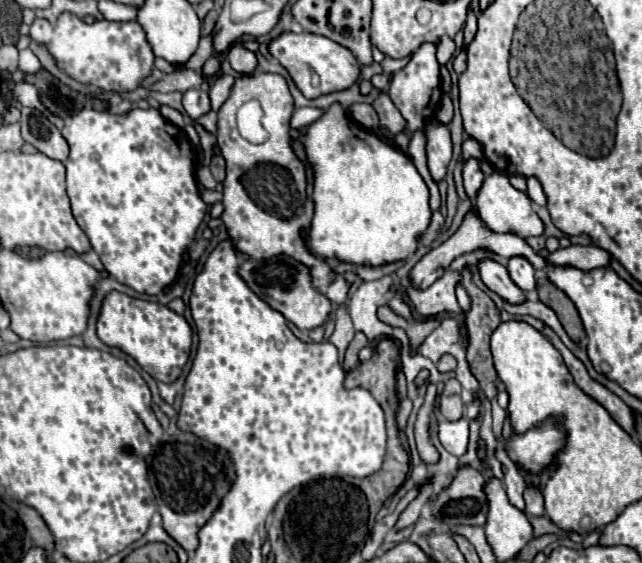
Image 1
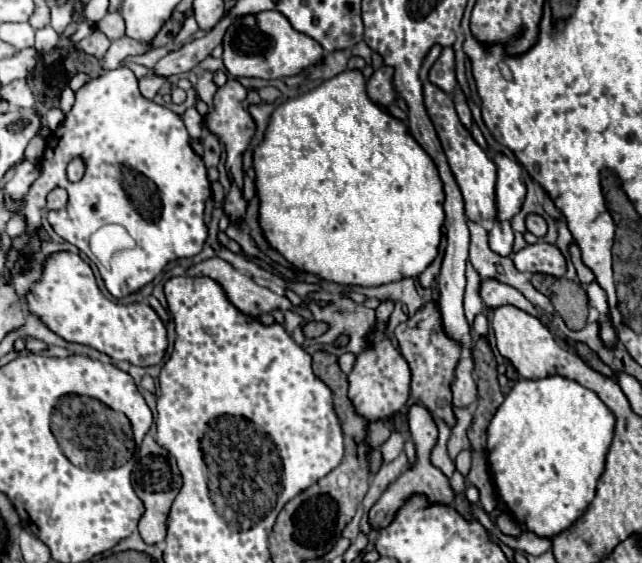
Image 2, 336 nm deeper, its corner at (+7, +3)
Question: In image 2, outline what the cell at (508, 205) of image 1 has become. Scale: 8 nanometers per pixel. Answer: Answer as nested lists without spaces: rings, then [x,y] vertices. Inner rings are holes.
[[[425,83],[423,85],[423,97],[425,97],[425,107],[427,107],[427,113],[435,125],[435,131],[437,131],[437,137],[441,141],[441,147],[447,155],[447,161],[449,161],[449,167],[453,171],[453,177],[463,193],[463,201],[465,201],[465,215],[471,219],[471,221],[491,221],[495,219],[497,215],[497,209],[495,209],[495,179],[497,179],[497,169],[495,169],[495,163],[493,159],[475,143],[475,139],[471,137],[469,129],[459,121],[457,113],[455,113],[455,107],[453,107],[453,101],[451,101],[451,95],[441,91],[437,85],[433,83]]]

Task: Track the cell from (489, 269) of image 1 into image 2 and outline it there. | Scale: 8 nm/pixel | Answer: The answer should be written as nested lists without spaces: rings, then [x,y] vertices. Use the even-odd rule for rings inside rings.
[[[347,69],[335,75],[333,79],[323,81],[311,91],[283,101],[271,113],[263,141],[253,151],[253,169],[256,173],[254,182],[257,197],[259,197],[259,225],[261,225],[263,237],[267,239],[269,247],[273,247],[291,265],[295,265],[305,273],[313,273],[313,275],[319,275],[321,279],[341,283],[341,285],[373,287],[373,285],[401,281],[405,277],[417,277],[437,257],[439,243],[441,243],[441,227],[445,222],[445,211],[443,211],[445,193],[443,193],[443,181],[439,177],[439,171],[433,159],[425,153],[425,149],[411,137],[407,123],[393,117],[391,113],[387,113],[383,107],[379,107],[367,97],[365,77],[361,75],[359,69]]]

